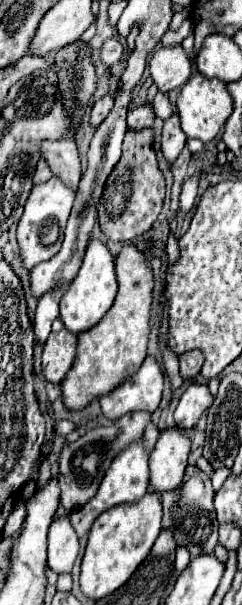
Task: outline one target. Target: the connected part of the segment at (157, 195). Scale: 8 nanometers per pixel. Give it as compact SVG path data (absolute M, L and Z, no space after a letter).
M152 129L126 133L122 143L122 159L106 183L104 205L106 205L108 217L100 217L102 219L100 227L106 233L106 237L114 243L128 243L134 237L146 233L162 211L164 197L166 197L166 191L164 191L166 183L158 169L156 153L152 149L152 135L154 135Z

